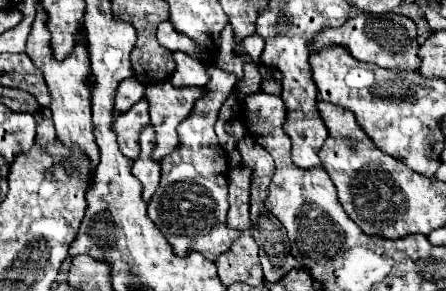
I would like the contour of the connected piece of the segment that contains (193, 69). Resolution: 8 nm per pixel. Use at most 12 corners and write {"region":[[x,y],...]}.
{"region":[[182,51],[173,52],[176,72],[170,82],[206,86],[208,64]]}

